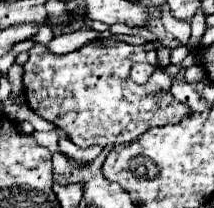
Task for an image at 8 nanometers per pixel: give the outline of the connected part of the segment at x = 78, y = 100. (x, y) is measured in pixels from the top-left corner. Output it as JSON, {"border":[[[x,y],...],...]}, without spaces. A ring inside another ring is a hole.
{"border":[[[95,39],[87,45],[83,45],[77,51],[65,53],[65,55],[55,55],[51,53],[45,45],[35,43],[33,49],[29,49],[29,59],[27,65],[23,67],[23,93],[27,99],[27,105],[43,119],[51,121],[55,127],[63,129],[67,137],[79,145],[119,145],[129,139],[137,139],[143,135],[147,129],[155,125],[167,125],[167,123],[177,123],[183,117],[189,117],[189,107],[181,101],[177,101],[171,95],[171,77],[167,75],[165,67],[157,67],[155,73],[149,77],[145,85],[137,85],[129,79],[129,71],[137,61],[147,61],[147,63],[157,63],[155,57],[155,47],[135,47],[127,45],[121,41],[111,41],[111,39]]]}

